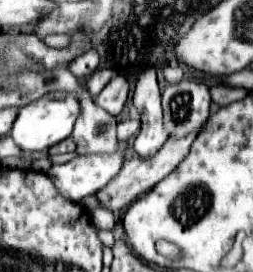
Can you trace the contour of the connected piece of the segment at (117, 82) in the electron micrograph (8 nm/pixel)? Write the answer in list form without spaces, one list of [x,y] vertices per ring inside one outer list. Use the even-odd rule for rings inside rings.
[[[122,75],[112,77],[112,81],[102,89],[102,93],[94,99],[94,103],[106,109],[110,115],[120,115],[124,103],[128,99],[128,81]]]

